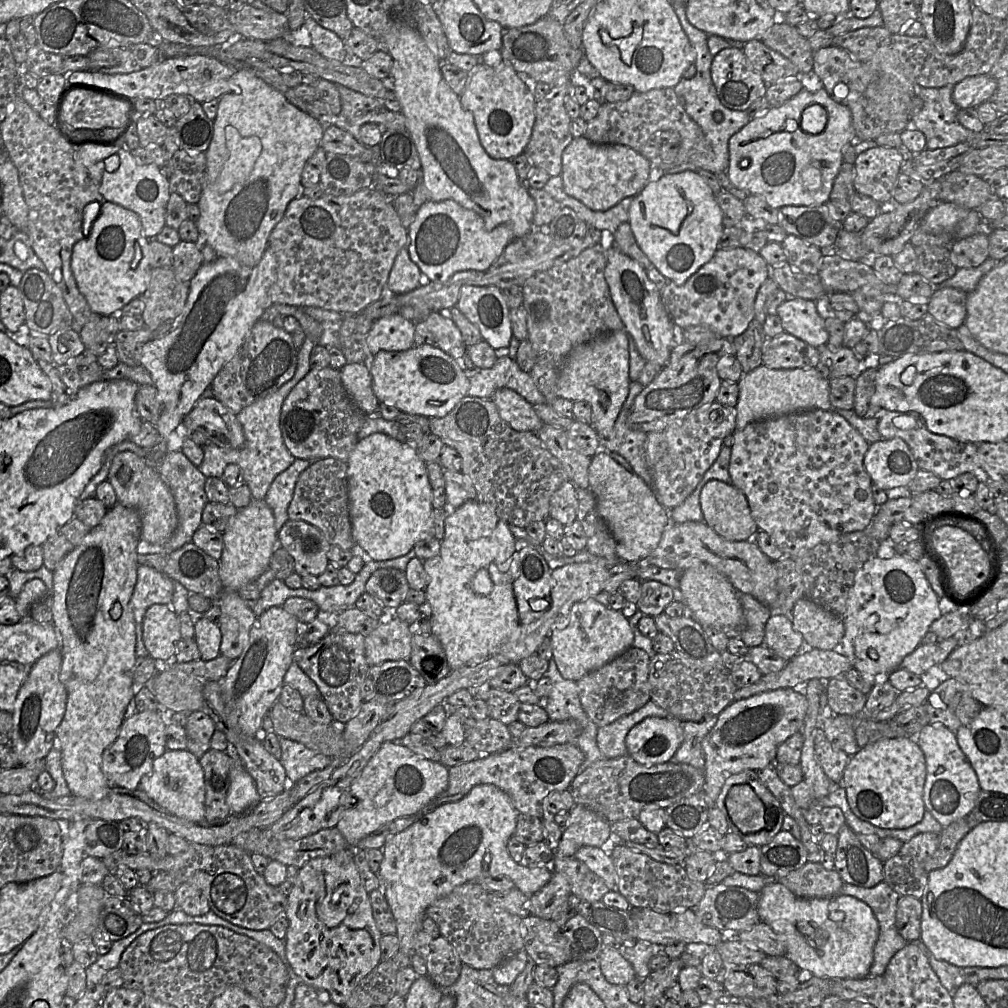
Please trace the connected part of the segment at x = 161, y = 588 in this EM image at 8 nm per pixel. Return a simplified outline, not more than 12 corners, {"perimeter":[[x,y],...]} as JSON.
{"perimeter":[[140,565],[130,600],[136,623],[136,655],[150,656],[143,620],[154,604],[171,605],[174,581]]}

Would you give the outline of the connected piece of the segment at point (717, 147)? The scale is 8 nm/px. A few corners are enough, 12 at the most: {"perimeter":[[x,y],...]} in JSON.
{"perimeter":[[670,4],[696,52],[695,76],[673,89],[703,133],[697,169],[726,172],[729,139],[752,118],[721,103],[708,34]]}

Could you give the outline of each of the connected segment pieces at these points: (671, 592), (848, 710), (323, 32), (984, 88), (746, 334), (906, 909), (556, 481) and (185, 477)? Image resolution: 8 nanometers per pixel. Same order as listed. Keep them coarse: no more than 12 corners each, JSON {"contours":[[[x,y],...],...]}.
{"contours":[[[642,581],[636,602],[644,616],[658,616],[677,599],[672,587]],[[843,677],[828,681],[834,714],[855,716],[866,695]],[[310,15],[304,22],[311,46],[324,57],[343,62],[344,41]],[[989,74],[965,78],[953,86],[959,109],[989,101],[997,82]],[[754,317],[732,339],[734,356],[744,374],[762,365],[767,340]],[[900,896],[895,924],[906,941],[921,934],[920,898]],[[465,396],[429,433],[510,525],[549,518],[569,481],[537,433]],[[181,451],[155,464],[171,489],[178,526],[157,552],[192,541],[209,502],[206,477]]]}

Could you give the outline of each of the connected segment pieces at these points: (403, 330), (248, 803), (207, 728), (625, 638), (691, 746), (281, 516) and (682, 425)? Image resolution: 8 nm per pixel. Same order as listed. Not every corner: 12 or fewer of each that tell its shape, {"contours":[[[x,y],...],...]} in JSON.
{"contours":[[[398,314],[373,322],[372,354],[414,346],[415,322]],[[235,748],[231,759],[227,804],[244,814],[261,799],[253,778]],[[204,711],[189,713],[187,750],[198,759],[209,749],[216,723]],[[595,598],[554,629],[553,659],[577,682],[630,647],[621,611]],[[717,716],[700,721],[678,719],[683,741],[671,761],[704,770],[702,741]],[[296,458],[270,484],[263,500],[277,531],[287,508],[297,479],[316,460]],[[714,401],[647,433],[651,489],[667,510],[693,493],[734,431]]]}

